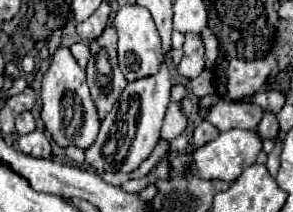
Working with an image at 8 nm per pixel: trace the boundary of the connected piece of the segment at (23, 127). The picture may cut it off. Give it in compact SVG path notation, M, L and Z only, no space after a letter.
M30 111L22 113L16 117L16 131L18 135L26 135L26 133L32 133L36 129L36 123L34 123L34 117Z

